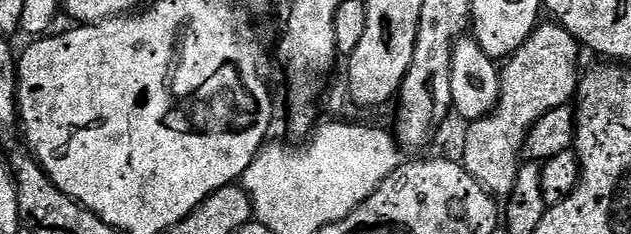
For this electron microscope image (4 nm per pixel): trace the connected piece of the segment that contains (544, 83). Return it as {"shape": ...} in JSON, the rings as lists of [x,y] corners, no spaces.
{"shape":[[[539,22],[528,41],[524,41],[524,45],[520,45],[520,49],[505,60],[500,71],[502,80],[498,104],[484,118],[473,120],[467,126],[470,128],[462,143],[460,162],[468,174],[495,197],[512,193],[532,125],[557,107],[567,106],[578,94],[580,44],[559,22],[549,22]]]}

